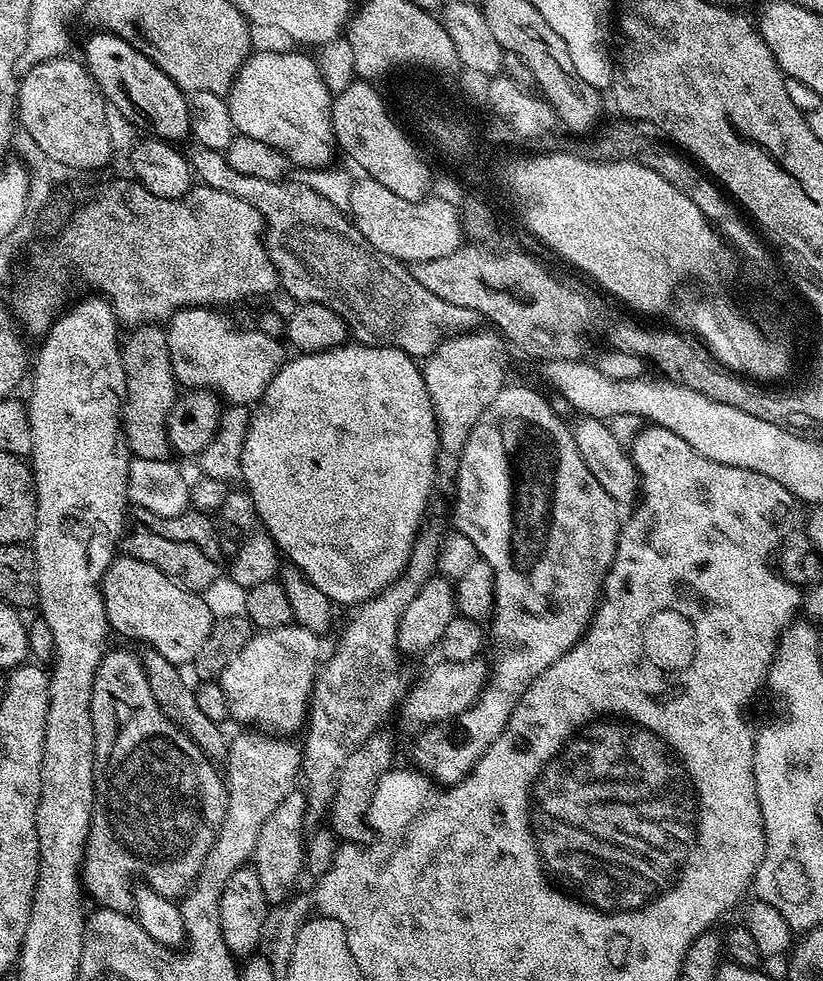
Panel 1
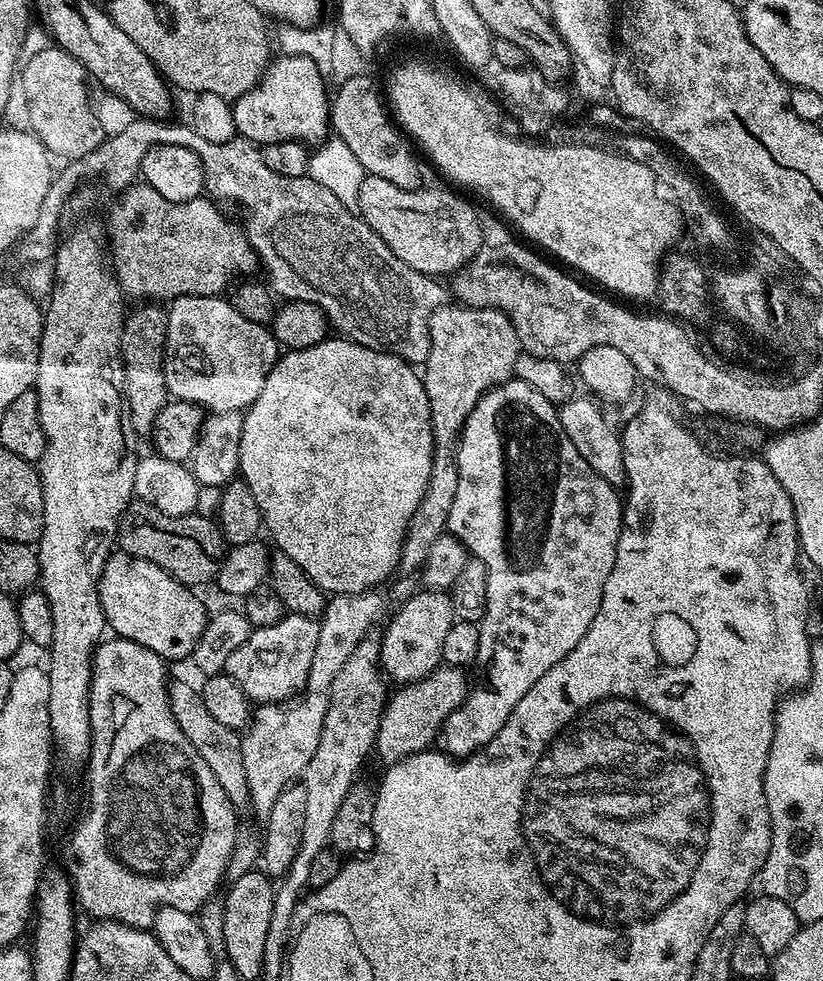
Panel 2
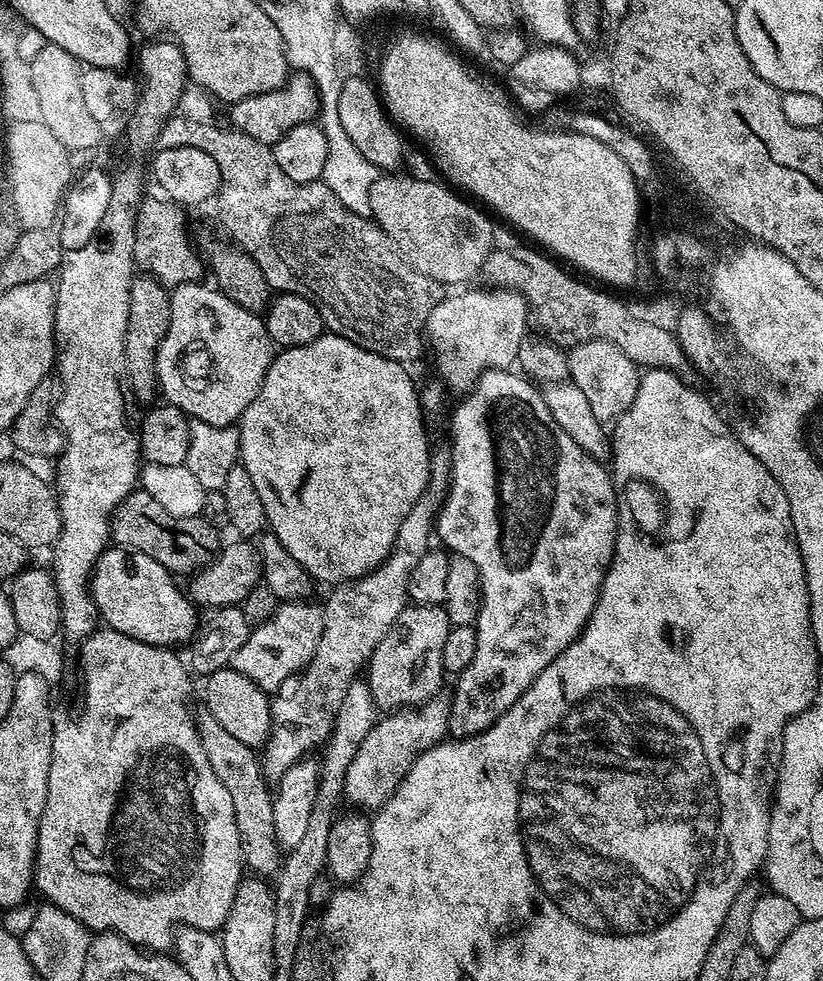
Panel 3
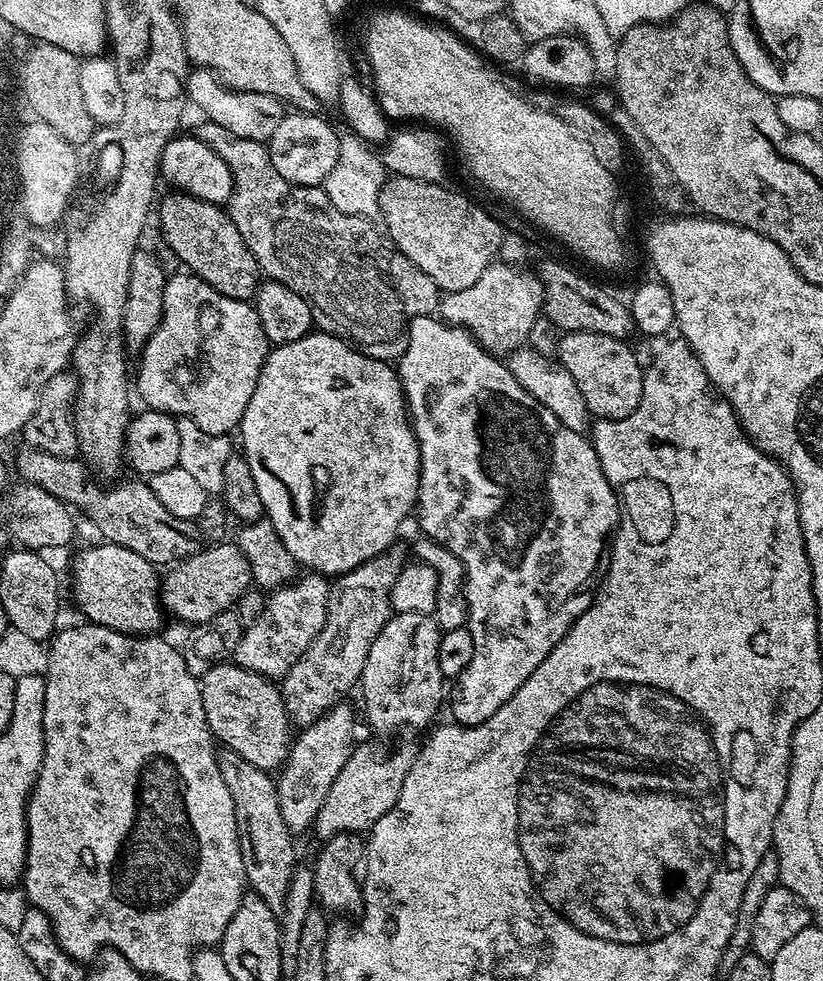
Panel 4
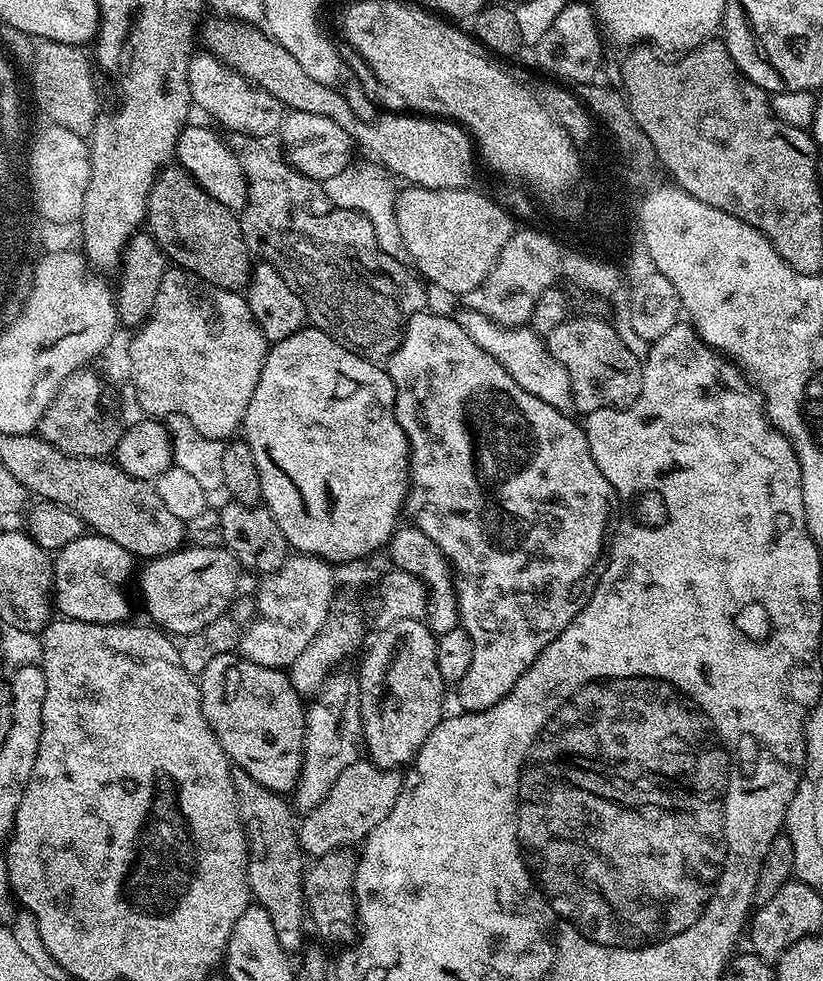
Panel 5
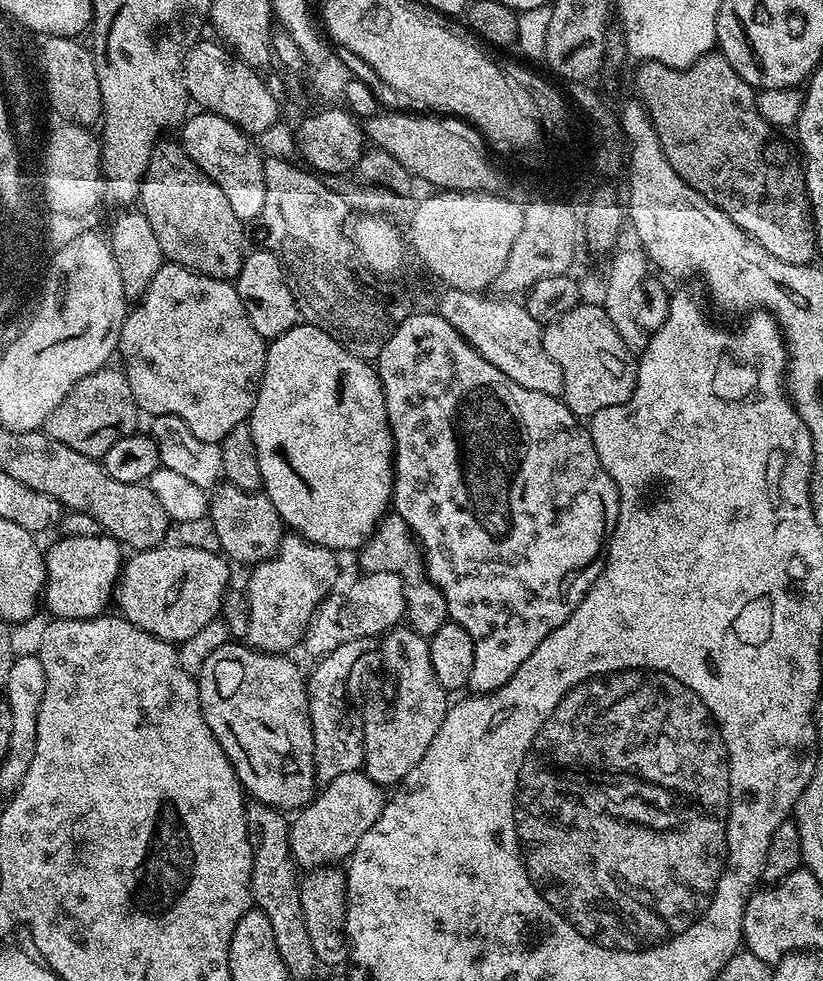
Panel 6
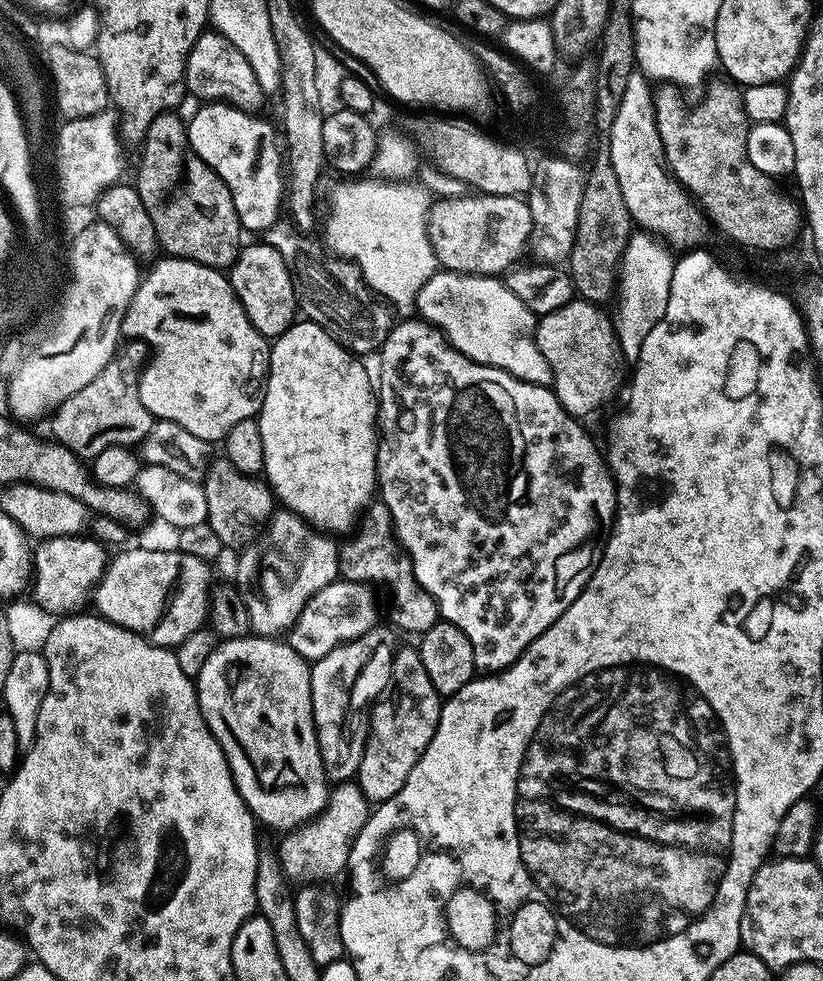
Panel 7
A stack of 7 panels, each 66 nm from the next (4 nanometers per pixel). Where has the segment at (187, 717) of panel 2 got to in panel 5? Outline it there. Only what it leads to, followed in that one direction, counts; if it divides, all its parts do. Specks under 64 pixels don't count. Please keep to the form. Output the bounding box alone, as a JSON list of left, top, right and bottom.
[232,771,306,954]

